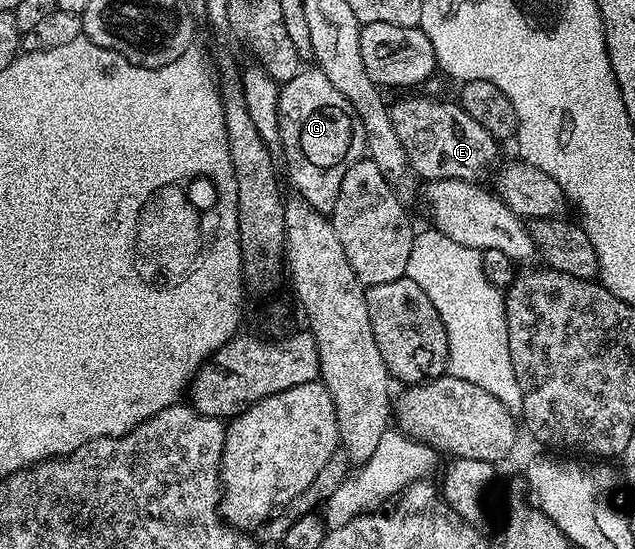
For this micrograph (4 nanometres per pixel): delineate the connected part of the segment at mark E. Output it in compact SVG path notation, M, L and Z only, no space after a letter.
M399 100L390 105L389 113L393 122L393 130L397 132L397 138L401 146L407 151L410 167L415 168L419 176L424 176L424 181L433 180L468 180L478 181L478 176L486 170L487 164L491 164L498 154L500 145L495 137L489 134L483 126L473 122L469 114L458 103L445 104L439 100Z

